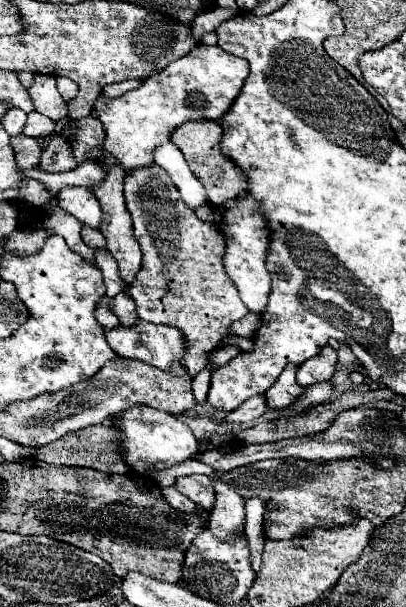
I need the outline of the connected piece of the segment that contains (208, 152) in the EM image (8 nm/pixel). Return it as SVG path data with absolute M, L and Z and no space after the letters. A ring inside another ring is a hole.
M186 122L186 126L180 126L174 132L172 142L182 150L186 162L190 164L190 170L194 172L196 178L202 180L202 184L206 186L208 198L212 204L222 204L230 198L238 198L246 192L248 182L246 182L246 174L240 166L236 166L222 150L220 150L220 142L222 142L222 126L216 122Z

